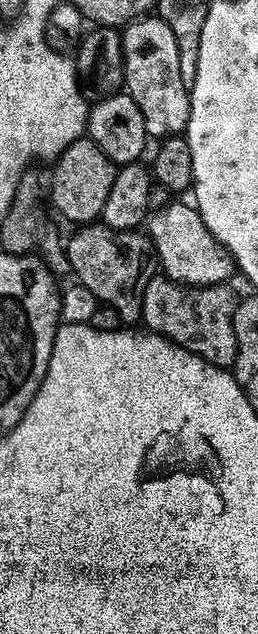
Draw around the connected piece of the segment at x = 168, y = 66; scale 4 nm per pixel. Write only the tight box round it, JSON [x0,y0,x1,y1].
[120,17,192,141]

